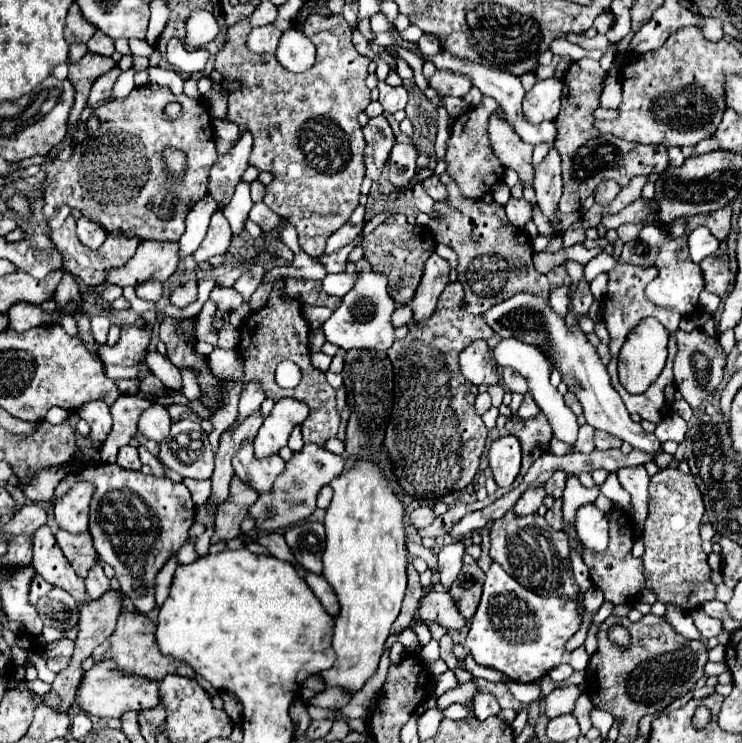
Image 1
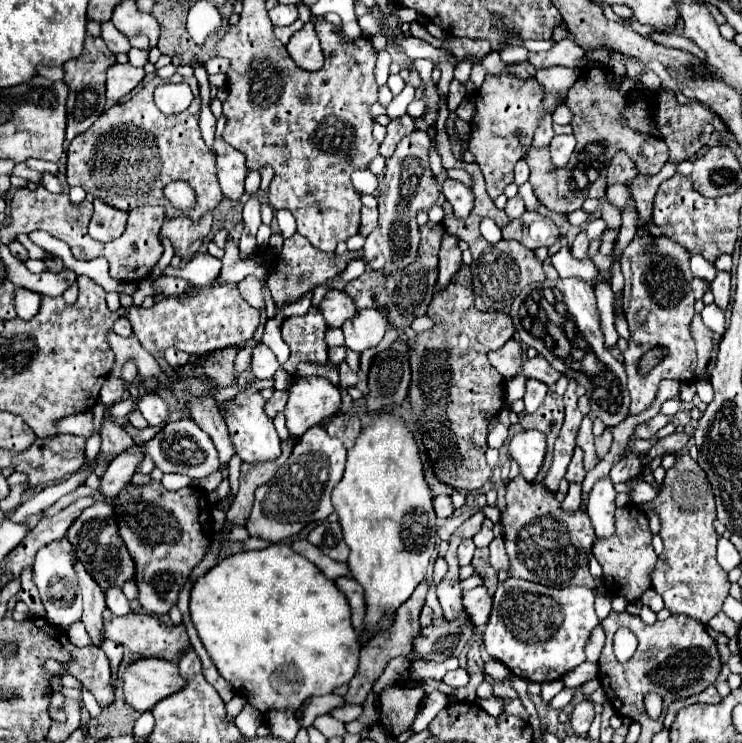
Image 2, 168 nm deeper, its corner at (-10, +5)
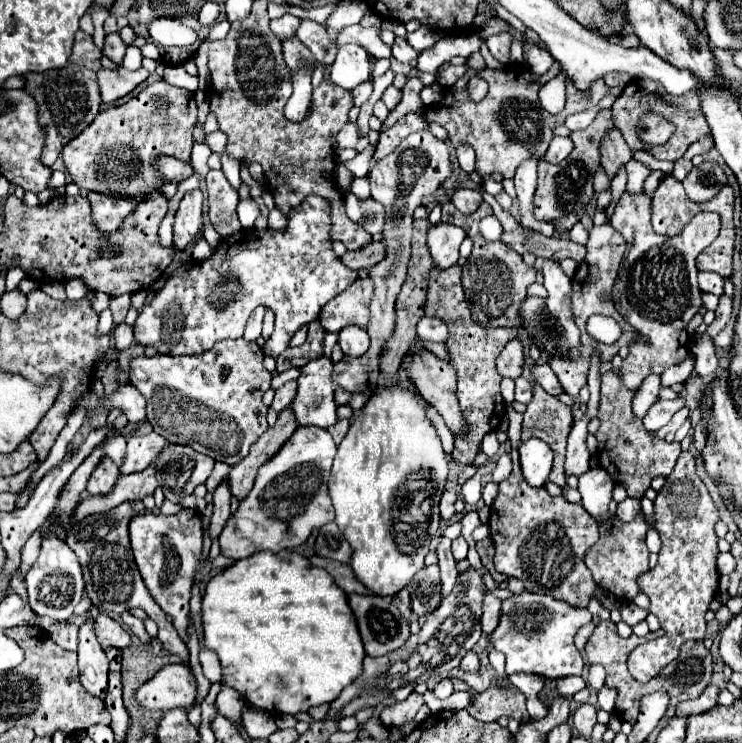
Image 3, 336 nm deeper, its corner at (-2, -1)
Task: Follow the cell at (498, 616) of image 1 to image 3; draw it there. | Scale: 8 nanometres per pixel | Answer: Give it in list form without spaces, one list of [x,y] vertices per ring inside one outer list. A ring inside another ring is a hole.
[[[525,592],[521,596],[513,596],[503,602],[503,616],[499,620],[499,626],[489,638],[491,638],[491,644],[507,656],[507,664],[505,664],[507,676],[515,672],[533,672],[545,678],[565,678],[565,676],[583,672],[583,658],[581,658],[581,652],[573,644],[573,636],[587,622],[591,622],[591,614],[587,610],[567,606],[567,602],[559,602],[551,596]]]

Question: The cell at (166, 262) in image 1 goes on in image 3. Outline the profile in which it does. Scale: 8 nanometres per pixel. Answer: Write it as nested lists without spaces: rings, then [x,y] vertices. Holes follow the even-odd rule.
[[[201,190],[187,192],[185,198],[179,204],[177,216],[175,216],[175,226],[173,226],[173,242],[179,250],[185,250],[189,242],[199,234],[201,222],[203,222],[203,210],[201,210]]]

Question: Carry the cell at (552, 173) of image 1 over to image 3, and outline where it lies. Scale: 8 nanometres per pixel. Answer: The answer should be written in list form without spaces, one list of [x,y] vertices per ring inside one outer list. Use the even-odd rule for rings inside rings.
[[[555,136],[549,150],[547,150],[547,162],[551,164],[559,164],[561,160],[565,160],[573,150],[573,142],[571,138],[561,138],[561,136]]]

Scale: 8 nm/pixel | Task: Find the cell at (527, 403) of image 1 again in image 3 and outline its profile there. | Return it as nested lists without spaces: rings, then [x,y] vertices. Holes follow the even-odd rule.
[[[517,378],[515,380],[515,400],[527,404],[531,402],[531,398],[533,398],[533,384],[527,382],[525,378]]]

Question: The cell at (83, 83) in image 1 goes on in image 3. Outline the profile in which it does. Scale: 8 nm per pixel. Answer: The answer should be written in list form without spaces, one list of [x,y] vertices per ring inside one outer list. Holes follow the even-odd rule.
[[[77,32],[73,54],[69,56],[65,68],[47,70],[41,74],[27,74],[25,78],[25,92],[33,96],[39,106],[39,126],[45,130],[45,146],[41,152],[41,162],[45,166],[53,166],[57,156],[61,154],[63,146],[77,138],[97,116],[101,96],[97,86],[97,70],[101,68],[101,50],[93,44],[93,38],[85,32]]]

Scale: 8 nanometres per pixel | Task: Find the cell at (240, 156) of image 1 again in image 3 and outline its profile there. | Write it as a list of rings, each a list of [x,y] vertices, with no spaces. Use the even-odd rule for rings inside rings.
[[[209,170],[207,174],[207,192],[209,192],[209,220],[213,228],[223,234],[223,238],[237,234],[241,222],[237,220],[237,190],[227,182],[221,170]]]

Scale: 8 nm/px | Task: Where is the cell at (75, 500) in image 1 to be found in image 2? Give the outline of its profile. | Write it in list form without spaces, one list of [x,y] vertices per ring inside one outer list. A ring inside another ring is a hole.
[[[139,444],[131,446],[127,452],[119,454],[115,460],[111,460],[111,464],[107,466],[105,474],[99,478],[99,492],[103,494],[103,498],[109,502],[119,490],[123,490],[123,486],[131,480],[135,466],[139,464],[143,456],[143,448]]]

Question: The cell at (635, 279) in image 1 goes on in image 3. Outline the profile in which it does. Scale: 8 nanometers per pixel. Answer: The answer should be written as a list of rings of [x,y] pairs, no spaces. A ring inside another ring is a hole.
[[[623,192],[617,200],[611,224],[627,240],[623,265],[613,286],[615,306],[621,310],[623,318],[647,338],[647,344],[633,344],[629,348],[629,356],[621,366],[621,380],[627,388],[639,388],[649,374],[663,374],[669,366],[675,366],[685,358],[685,354],[677,354],[677,350],[687,342],[687,322],[703,306],[695,258],[719,236],[721,222],[715,212],[699,212],[679,236],[661,236],[655,234],[651,226],[651,196],[645,192]]]

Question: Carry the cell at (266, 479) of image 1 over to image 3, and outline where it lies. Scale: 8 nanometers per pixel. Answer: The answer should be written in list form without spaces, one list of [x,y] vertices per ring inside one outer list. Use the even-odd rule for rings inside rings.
[[[225,338],[201,354],[135,356],[129,362],[129,384],[135,386],[147,400],[147,422],[157,434],[167,438],[171,444],[191,446],[199,454],[207,454],[217,462],[235,466],[249,454],[251,444],[255,444],[267,430],[267,406],[263,404],[263,394],[271,386],[271,374],[265,370],[263,358],[265,354],[257,342]]]

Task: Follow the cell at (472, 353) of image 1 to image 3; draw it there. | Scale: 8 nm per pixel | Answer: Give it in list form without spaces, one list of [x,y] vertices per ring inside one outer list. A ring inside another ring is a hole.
[[[511,340],[505,350],[497,358],[497,370],[505,378],[519,378],[525,366],[525,354],[523,354],[523,344],[519,340]]]

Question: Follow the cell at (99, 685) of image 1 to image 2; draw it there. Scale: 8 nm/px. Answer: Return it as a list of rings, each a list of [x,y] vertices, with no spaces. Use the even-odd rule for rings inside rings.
[[[137,658],[123,672],[123,698],[125,704],[137,712],[153,708],[165,696],[177,692],[183,680],[177,670],[177,662]]]

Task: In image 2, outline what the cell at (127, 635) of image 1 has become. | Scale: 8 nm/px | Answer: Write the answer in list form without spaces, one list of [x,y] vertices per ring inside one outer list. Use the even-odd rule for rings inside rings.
[[[105,610],[103,612],[103,638],[113,640],[121,646],[127,646],[137,656],[143,656],[143,658],[153,656],[153,658],[161,658],[161,660],[169,660],[169,662],[179,660],[185,654],[185,650],[191,646],[183,622],[177,626],[167,626],[165,622],[161,622],[155,616],[137,614],[137,612],[129,612],[125,616],[115,616],[109,610]]]

